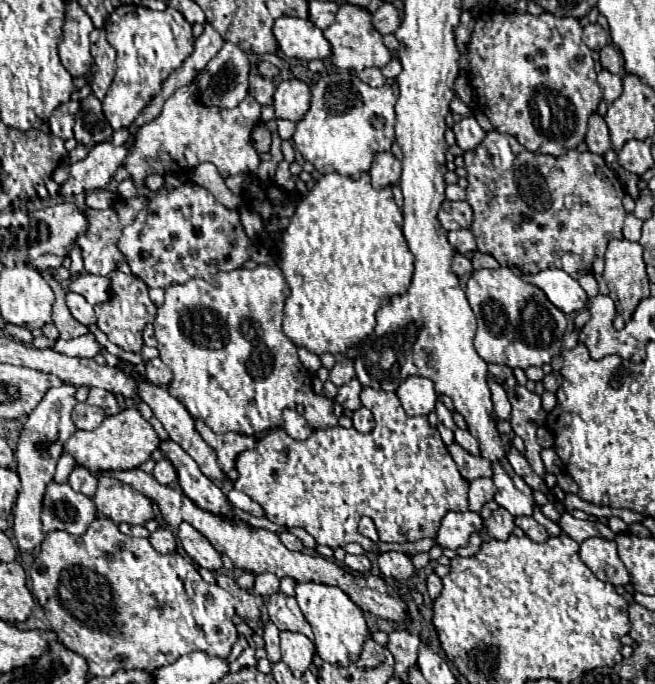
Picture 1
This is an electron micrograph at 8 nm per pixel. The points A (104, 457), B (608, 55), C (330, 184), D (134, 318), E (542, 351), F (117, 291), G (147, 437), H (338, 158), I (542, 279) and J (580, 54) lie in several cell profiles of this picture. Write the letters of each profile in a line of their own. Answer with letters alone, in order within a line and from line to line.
A G
B
C
D F
E
H
I
J

